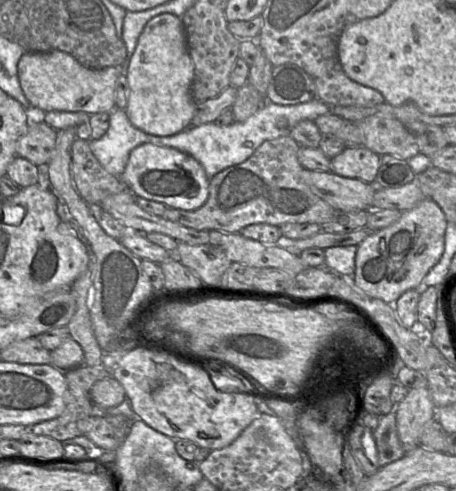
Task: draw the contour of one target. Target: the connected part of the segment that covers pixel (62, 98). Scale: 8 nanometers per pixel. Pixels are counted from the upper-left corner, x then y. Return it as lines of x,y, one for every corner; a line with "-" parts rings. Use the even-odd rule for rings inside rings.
63,51
26,52
18,63
18,78
31,106
41,112
110,113
116,108
115,86
120,68
91,69

